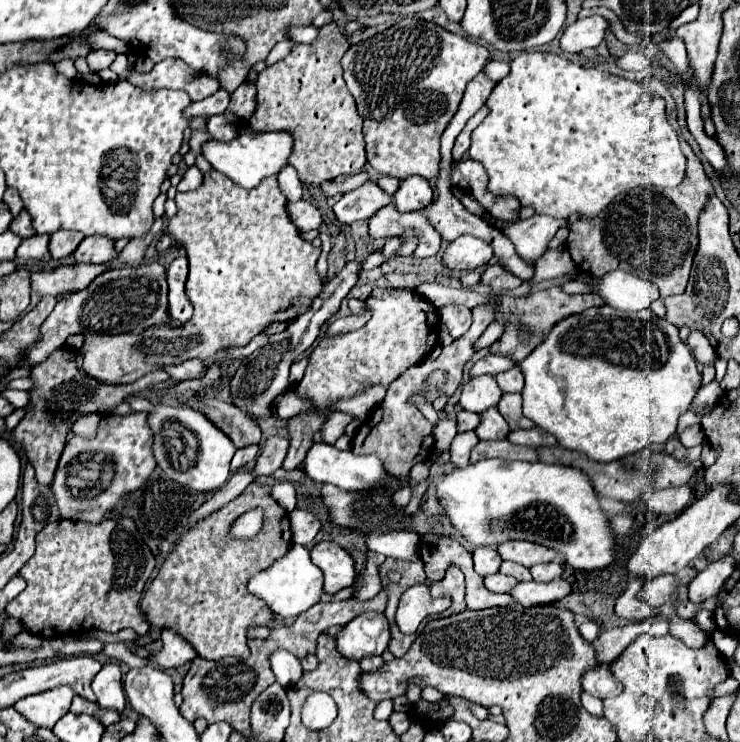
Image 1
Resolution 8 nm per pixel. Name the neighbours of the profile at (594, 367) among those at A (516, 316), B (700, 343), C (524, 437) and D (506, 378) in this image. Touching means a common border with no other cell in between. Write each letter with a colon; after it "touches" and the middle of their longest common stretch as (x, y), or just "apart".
A: touches (555, 324)
B: touches (691, 351)
C: touches (549, 433)
D: touches (523, 377)

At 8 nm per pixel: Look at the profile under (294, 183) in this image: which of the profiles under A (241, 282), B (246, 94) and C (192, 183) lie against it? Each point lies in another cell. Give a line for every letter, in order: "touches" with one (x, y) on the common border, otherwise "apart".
A: touches (281, 190)
B: apart
C: apart

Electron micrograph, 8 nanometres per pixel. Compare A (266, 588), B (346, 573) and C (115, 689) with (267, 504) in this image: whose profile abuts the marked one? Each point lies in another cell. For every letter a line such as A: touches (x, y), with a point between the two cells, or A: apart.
A: touches (262, 571)
B: apart
C: apart

